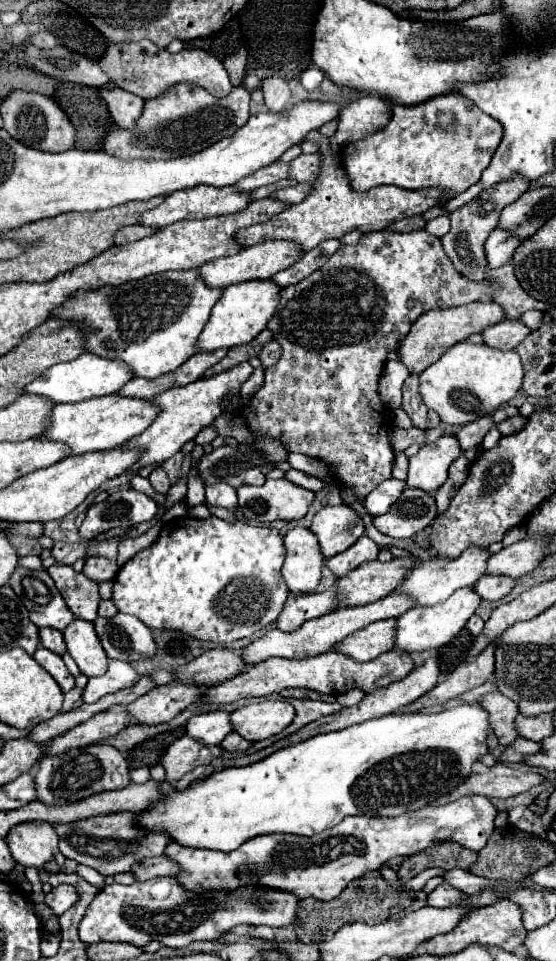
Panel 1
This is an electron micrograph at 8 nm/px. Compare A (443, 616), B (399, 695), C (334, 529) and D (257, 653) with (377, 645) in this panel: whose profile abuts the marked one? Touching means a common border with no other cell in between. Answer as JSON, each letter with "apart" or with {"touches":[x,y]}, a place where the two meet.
{"A":{"touches":[392,633]},"B":"apart","C":"apart","D":{"touches":[363,627]}}

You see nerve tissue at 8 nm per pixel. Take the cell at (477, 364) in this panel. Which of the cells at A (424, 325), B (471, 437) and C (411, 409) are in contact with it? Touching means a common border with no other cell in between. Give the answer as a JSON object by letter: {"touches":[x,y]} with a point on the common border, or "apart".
{"A":{"touches":[443,353]},"B":{"touches":[476,419]},"C":{"touches":[424,401]}}

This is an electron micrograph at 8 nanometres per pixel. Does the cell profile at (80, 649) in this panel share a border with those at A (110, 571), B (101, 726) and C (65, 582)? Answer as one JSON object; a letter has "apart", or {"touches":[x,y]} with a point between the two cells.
{"A":"apart","B":"apart","C":{"touches":[83,619]}}

